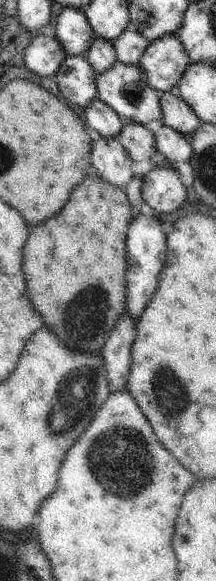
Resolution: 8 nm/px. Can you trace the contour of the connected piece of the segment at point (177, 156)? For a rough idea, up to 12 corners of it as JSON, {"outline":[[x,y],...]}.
{"outline":[[164,125],[154,133],[156,148],[169,162],[193,154],[191,137]]}

